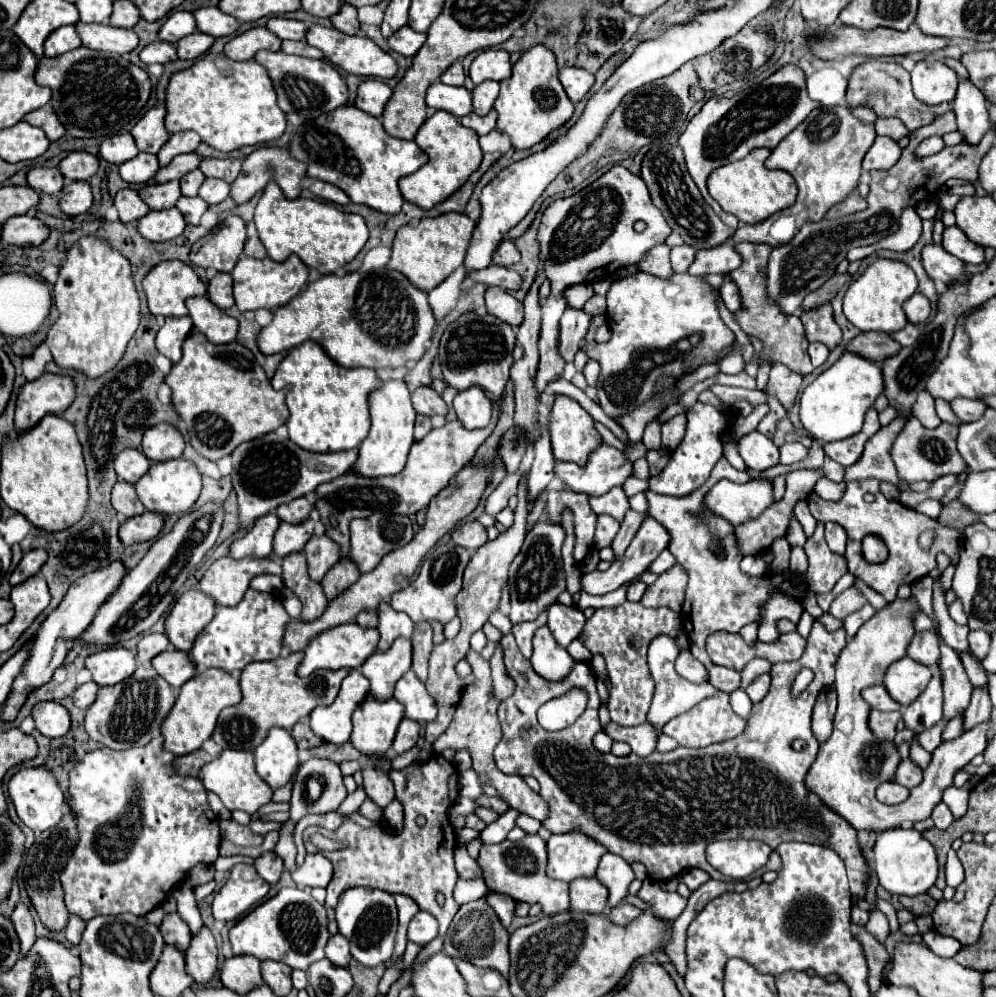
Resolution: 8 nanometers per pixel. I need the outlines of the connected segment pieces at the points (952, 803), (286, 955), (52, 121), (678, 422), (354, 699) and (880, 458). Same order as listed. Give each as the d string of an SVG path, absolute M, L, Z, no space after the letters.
M973 776L965 786L961 786L961 788L951 786L951 788L945 792L943 802L951 808L955 820L957 820L957 816L963 816L963 814L965 814L965 810L967 810L967 798L969 798L969 792L971 792L971 788L973 788L975 784L979 784L979 778Z
M281 888L277 896L251 910L229 930L235 954L251 954L259 960L277 960L297 970L307 970L313 962L325 958L323 948L327 938L325 906L299 888Z
M47 104L47 106L43 106L43 108L35 110L35 112L29 112L29 114L25 116L25 122L29 122L31 126L41 128L51 142L53 142L53 140L59 140L59 138L65 134L65 128L63 128L61 122L57 120L51 104Z
M679 414L679 416L675 416L673 420L669 420L667 424L663 424L661 436L663 436L663 448L667 448L667 452L675 450L675 448L679 446L679 442L683 440L685 424L687 424L685 414Z
M355 668L343 678L341 690L331 706L315 708L309 714L311 730L323 740L331 744L345 744L351 736L351 712L367 698L369 680Z
M905 418L893 420L889 426L881 428L863 450L863 456L851 466L845 468L845 480L865 480L865 478L877 478L879 481L887 481L894 486L901 482L898 477L895 464L891 460L891 444L895 436L901 432L905 424Z

